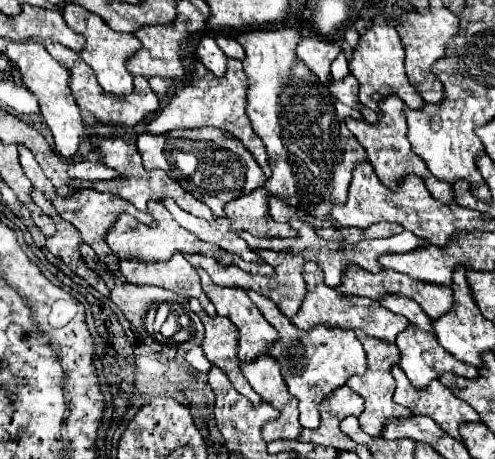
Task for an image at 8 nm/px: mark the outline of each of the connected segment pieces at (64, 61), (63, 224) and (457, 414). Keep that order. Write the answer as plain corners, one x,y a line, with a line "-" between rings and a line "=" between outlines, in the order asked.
46,41
44,43
46,51
60,63
68,69
68,85
72,89
72,95
78,103
80,109
86,109
90,111
92,115
96,115
96,119
100,119
102,123
114,123
114,125
126,125
126,127
134,127
136,123
140,123
148,113
154,113
158,109
158,97
156,93
150,89
148,85
148,79
144,77
134,77
134,91
126,97
114,97
110,93
106,93
102,87
98,87
96,83
96,77
92,73
92,69
78,57
78,53
74,53
72,49
60,45
60,43
52,43
52,41
=
32,189
32,201
34,201
34,203
54,221
54,225
56,225
56,233
46,239
48,251
50,251
54,257
62,259
78,277
86,279
94,289
98,289
102,295
106,295
106,293
108,293
108,287
104,285
104,281
102,281
92,269
88,269
86,263
82,263
82,259
80,259
82,255
78,253
78,243
82,241
82,237
80,237
78,229
74,229
68,221
62,221
62,217
60,217
58,211
54,209
54,205
52,205
42,193
38,193
36,189
=
392,365
392,375
394,375
396,383
398,383
398,389
396,389
396,393
394,393
394,401
396,401
398,405
402,405
402,407
408,407
414,415
428,415
428,417
432,417
434,423
436,423
442,431
446,431
450,437
460,439
458,425
460,425
462,421
478,421
478,413
476,413
466,401
454,397
452,391
450,391
448,387
444,387
438,379
430,381
430,385
424,387
424,389
416,389
416,387
412,387
412,383
408,381
408,377
406,377
406,373
400,369
400,365

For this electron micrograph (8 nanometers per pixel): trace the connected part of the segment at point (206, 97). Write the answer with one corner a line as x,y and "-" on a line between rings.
228,59
226,75
216,77
212,75
200,61
192,65
192,75
188,81
176,85
176,93
170,99
170,103
148,123
146,131
152,135
164,135
174,129
200,129
200,127
218,127
222,131
232,133
238,137
244,147
254,155
258,165
268,171
268,159
266,149
262,145
262,139
250,129
250,119
246,117
246,75
242,69
242,61

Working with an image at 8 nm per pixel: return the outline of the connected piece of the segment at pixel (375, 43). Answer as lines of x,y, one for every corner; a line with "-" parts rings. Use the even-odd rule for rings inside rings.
376,15
372,19
372,25
366,29
366,33
360,35
348,67
350,67
350,73
360,83
360,101
366,107
378,111
378,101
386,95
398,95
410,109
420,109
424,105
424,99
410,85
404,73
404,47
402,47
396,27
386,15

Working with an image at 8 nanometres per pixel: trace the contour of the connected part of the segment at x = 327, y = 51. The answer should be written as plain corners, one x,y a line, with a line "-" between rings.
304,37
298,45
296,53
298,59
306,63
306,67
318,75
322,83
326,83
330,76
330,65
340,54
341,49
335,41
325,41
322,37

